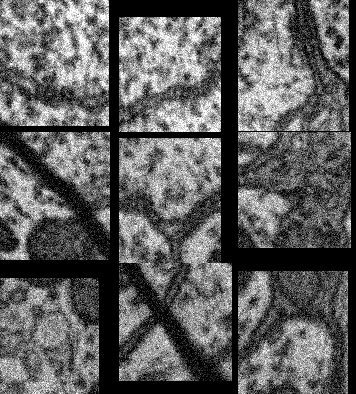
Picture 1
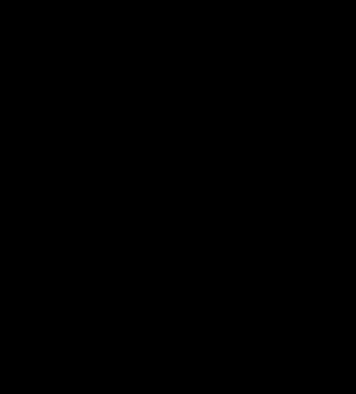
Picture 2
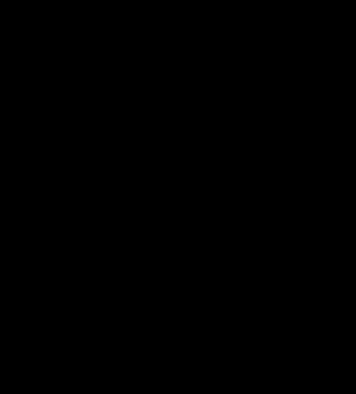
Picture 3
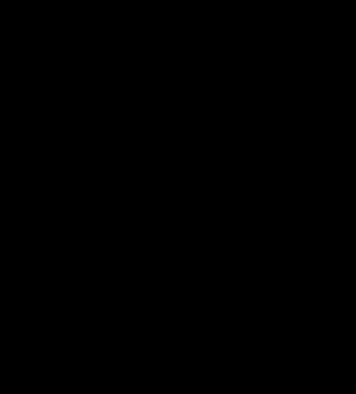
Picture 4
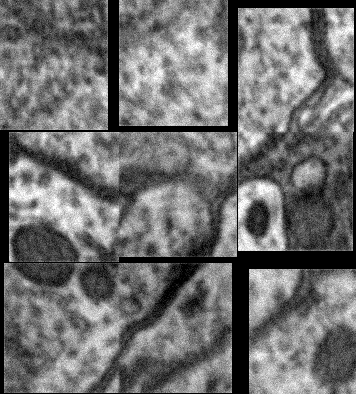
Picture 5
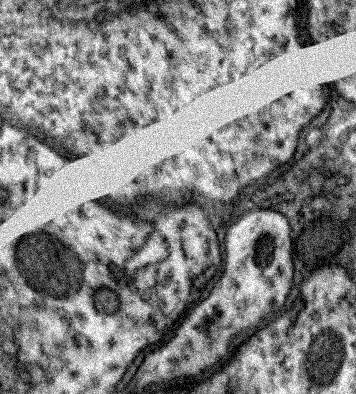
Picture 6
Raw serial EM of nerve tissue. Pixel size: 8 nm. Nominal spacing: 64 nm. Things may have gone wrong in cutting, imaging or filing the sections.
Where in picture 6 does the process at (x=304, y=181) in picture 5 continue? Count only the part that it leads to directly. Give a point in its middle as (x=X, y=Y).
(x=321, y=205)

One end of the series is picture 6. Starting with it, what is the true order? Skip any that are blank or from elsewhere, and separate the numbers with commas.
6, 5, 1

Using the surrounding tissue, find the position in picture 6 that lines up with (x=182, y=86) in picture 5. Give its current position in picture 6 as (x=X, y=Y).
(x=183, y=80)

